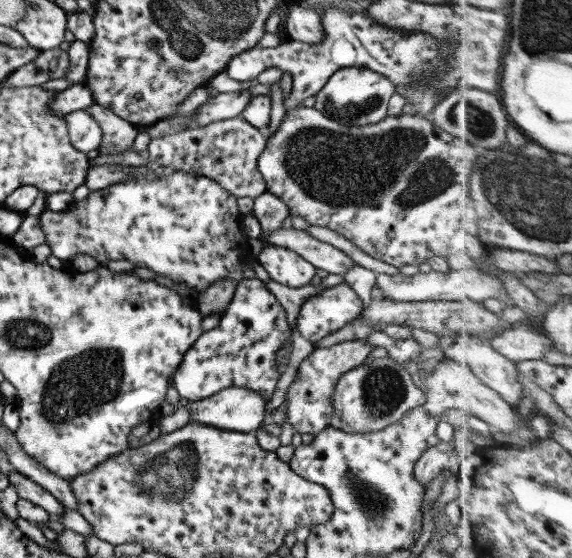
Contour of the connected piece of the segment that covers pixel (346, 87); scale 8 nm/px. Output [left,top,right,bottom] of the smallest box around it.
[315,66,396,126]

